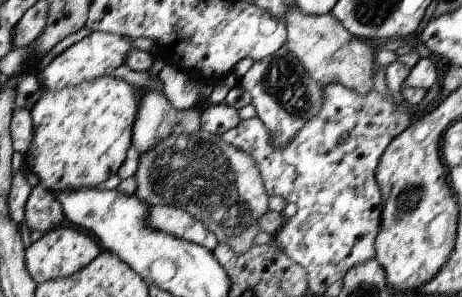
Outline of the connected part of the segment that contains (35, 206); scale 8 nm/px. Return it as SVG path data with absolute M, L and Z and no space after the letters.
M42 184L31 190L25 204L24 219L31 231L47 233L60 227L66 218L62 205L55 200L55 195Z

